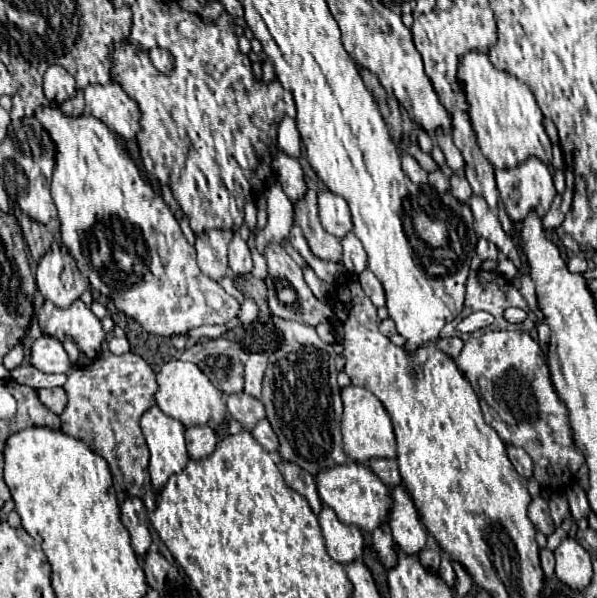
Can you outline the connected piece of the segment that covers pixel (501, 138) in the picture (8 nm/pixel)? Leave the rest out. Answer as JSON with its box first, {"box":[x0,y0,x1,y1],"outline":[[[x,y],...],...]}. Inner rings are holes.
{"box":[457,51,551,169],"outline":[[[469,51],[459,59],[457,81],[469,107],[467,113],[477,145],[497,169],[517,167],[523,159],[533,155],[543,163],[551,161],[551,141],[543,127],[543,113],[525,83],[519,83],[519,79],[493,67],[489,57],[479,51]]]}

